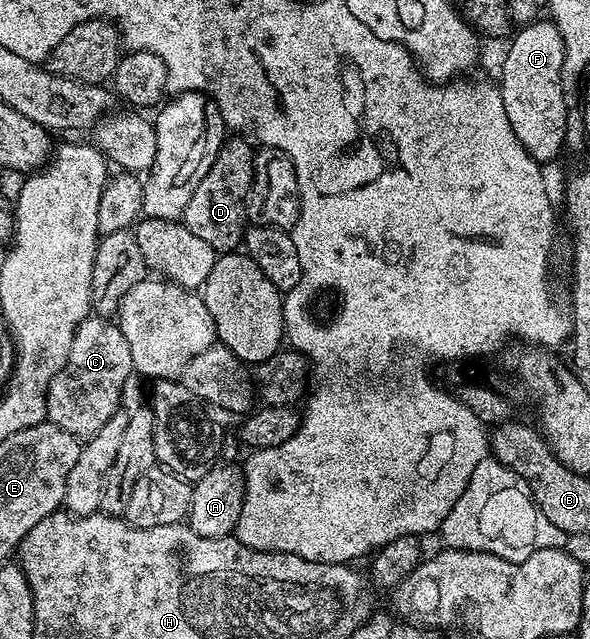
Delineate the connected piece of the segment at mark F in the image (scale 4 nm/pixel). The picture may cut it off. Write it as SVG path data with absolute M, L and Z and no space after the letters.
M549 21L527 23L517 30L502 59L500 86L504 113L508 113L512 133L520 137L520 145L533 159L547 161L563 154L566 146L566 102L562 92L564 41L560 41L560 29Z

